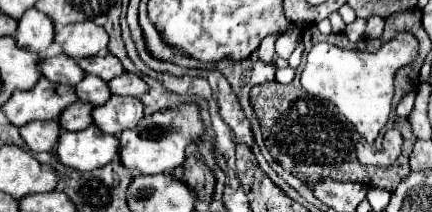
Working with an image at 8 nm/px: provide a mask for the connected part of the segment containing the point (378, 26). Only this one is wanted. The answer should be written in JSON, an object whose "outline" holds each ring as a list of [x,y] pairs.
{"outline":[[[371,17],[367,21],[367,39],[379,39],[383,35],[383,19]]]}

